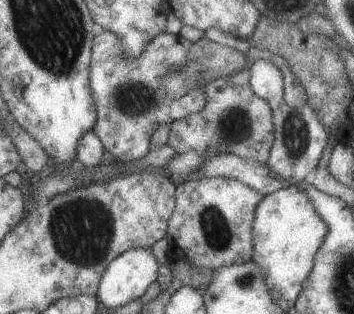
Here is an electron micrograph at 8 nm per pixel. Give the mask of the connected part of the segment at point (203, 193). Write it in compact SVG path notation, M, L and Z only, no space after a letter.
M215 177L187 179L178 185L178 205L170 222L171 233L169 239L173 245L178 246L186 254L186 260L195 267L219 270L223 267L243 265L253 258L253 221L255 211L259 203L263 201L263 195L255 189L251 189L247 183L239 179L227 179L227 177Z

